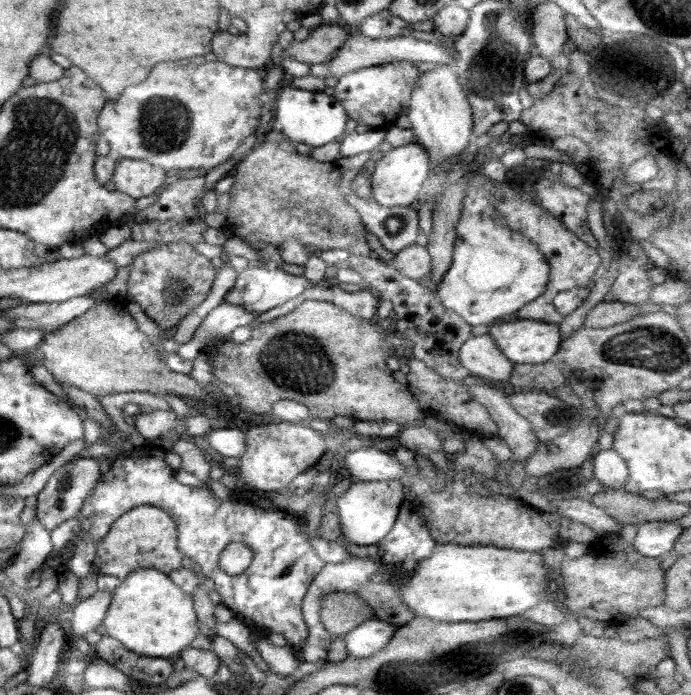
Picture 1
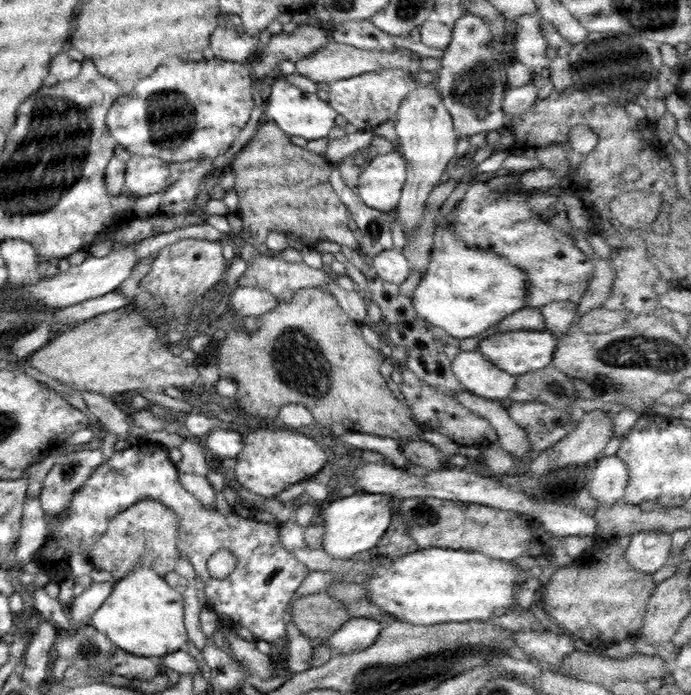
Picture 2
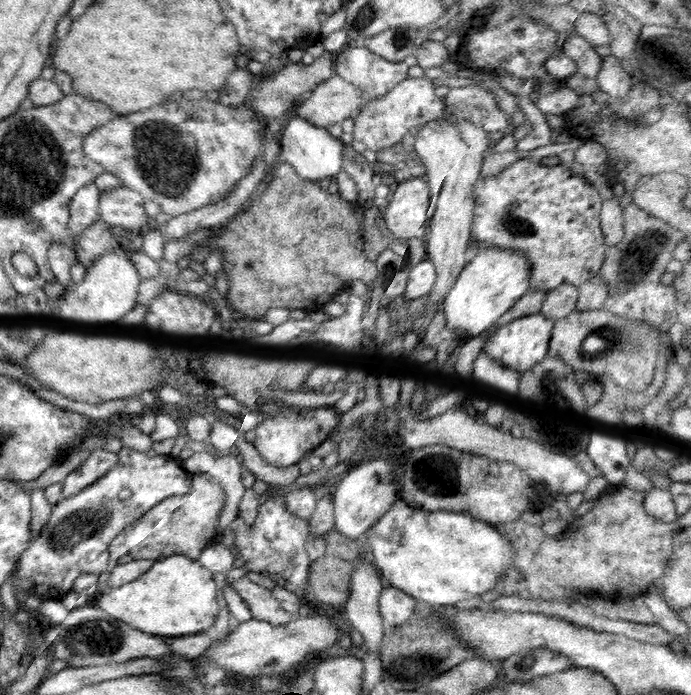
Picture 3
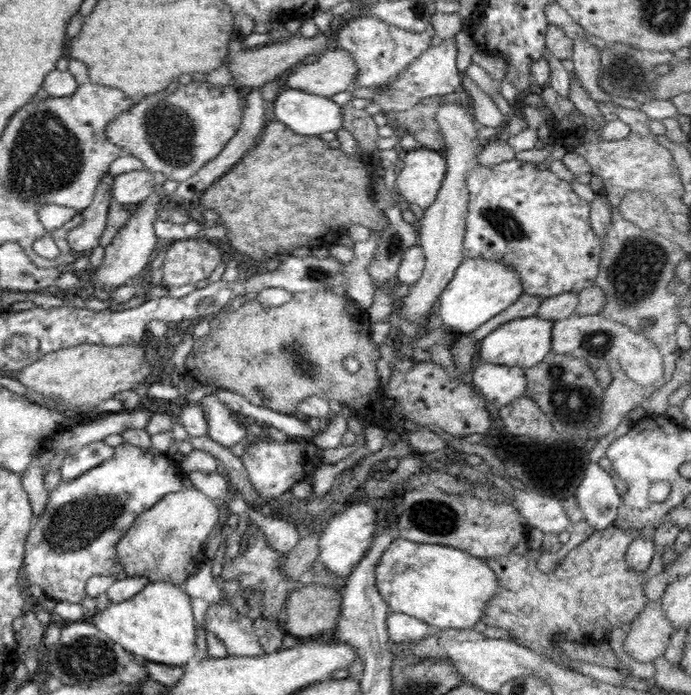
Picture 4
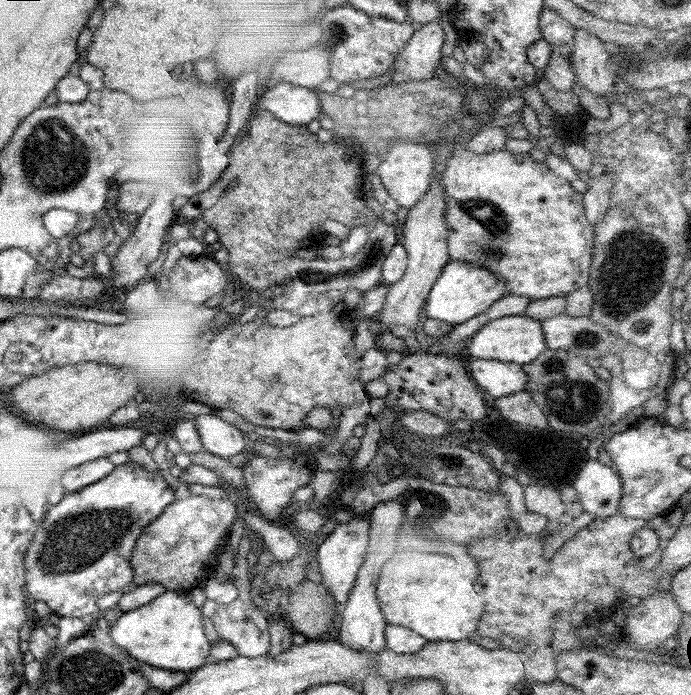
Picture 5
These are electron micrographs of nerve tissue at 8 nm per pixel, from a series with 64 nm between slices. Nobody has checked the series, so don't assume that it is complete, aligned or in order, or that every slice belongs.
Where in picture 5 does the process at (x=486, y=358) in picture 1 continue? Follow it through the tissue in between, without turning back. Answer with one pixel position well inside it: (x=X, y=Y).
(x=495, y=378)

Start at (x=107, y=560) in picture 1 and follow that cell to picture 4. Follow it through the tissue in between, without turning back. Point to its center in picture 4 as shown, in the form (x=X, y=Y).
(x=167, y=541)

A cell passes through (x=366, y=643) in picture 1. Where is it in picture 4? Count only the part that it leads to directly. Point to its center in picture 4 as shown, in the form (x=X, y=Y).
(x=402, y=628)

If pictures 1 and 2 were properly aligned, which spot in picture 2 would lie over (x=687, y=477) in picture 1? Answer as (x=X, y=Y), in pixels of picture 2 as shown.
(x=689, y=482)

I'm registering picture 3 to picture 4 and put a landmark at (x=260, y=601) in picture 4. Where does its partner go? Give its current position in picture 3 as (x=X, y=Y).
(x=281, y=567)

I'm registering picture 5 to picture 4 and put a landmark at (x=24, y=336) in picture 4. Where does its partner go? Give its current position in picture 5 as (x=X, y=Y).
(x=24, y=347)

